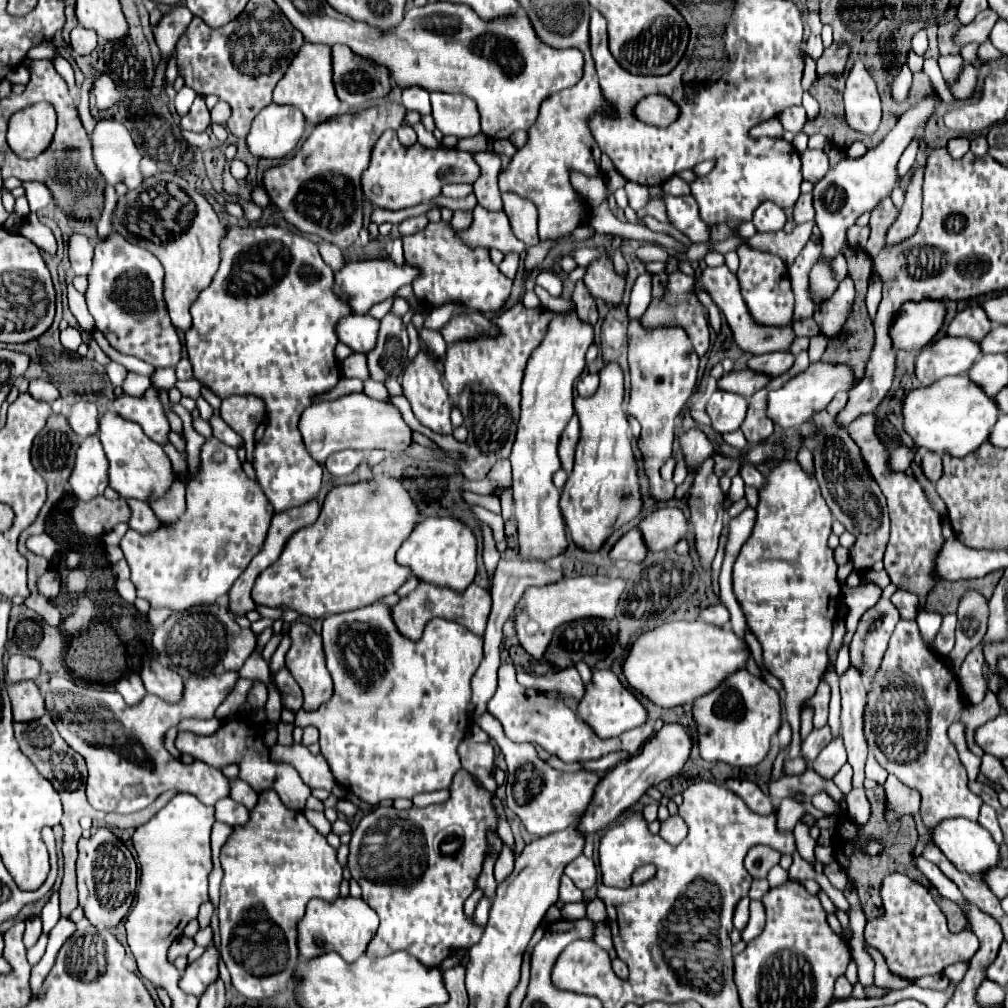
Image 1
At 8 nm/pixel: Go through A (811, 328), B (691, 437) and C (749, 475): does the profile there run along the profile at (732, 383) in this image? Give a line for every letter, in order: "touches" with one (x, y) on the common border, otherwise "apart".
A: apart
B: apart
C: apart

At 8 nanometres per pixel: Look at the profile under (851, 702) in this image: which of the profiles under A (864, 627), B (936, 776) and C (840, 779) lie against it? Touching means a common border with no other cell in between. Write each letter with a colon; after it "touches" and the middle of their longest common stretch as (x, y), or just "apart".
A: touches (860, 672)
B: touches (862, 719)
C: touches (852, 774)

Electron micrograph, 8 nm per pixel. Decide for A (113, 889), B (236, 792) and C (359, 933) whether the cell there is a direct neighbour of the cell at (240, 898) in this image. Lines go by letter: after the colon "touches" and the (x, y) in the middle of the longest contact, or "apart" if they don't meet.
A: apart
B: touches (256, 802)
C: touches (303, 916)

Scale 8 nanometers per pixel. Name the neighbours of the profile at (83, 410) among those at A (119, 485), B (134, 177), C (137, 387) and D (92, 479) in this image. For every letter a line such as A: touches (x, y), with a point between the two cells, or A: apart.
A: touches (99, 424)
B: apart
C: apart
D: touches (90, 435)

